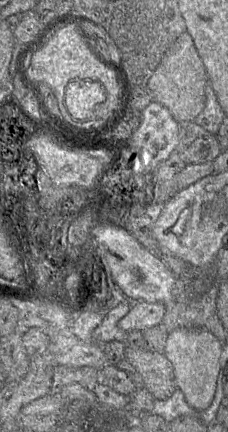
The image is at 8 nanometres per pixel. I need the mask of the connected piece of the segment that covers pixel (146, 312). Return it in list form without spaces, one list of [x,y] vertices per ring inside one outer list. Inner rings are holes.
[[[129,300],[130,311],[118,321],[118,327],[129,332],[132,330],[144,331],[160,324],[165,315],[163,303],[148,303]]]

